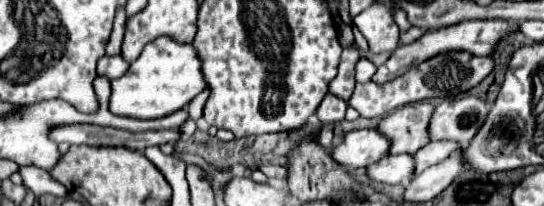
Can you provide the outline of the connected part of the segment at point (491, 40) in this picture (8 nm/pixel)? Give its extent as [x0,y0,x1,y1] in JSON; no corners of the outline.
[373,20,519,84]

